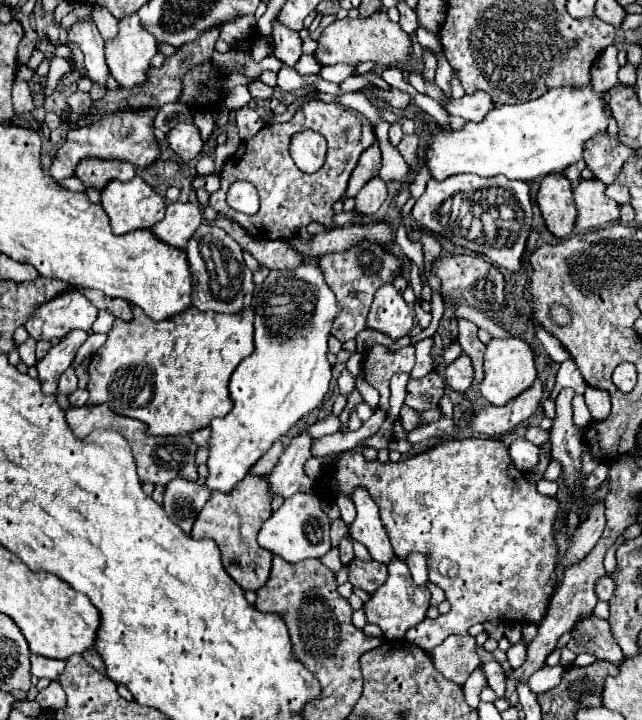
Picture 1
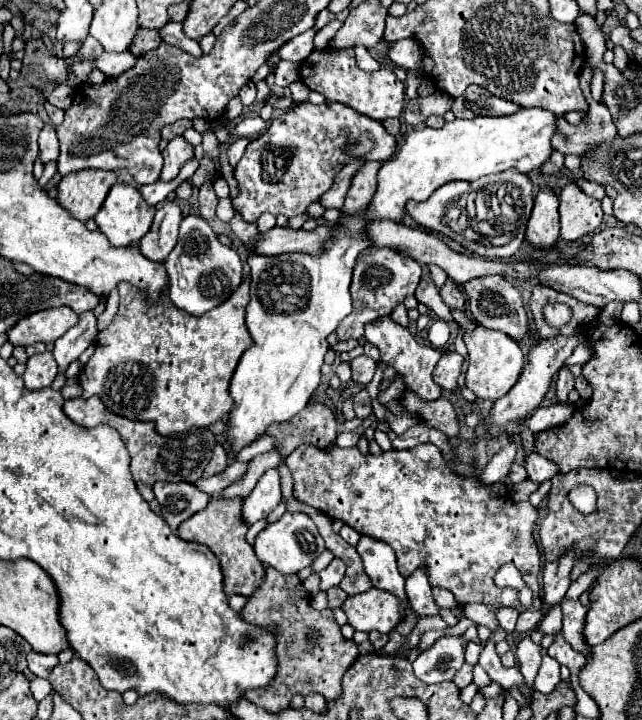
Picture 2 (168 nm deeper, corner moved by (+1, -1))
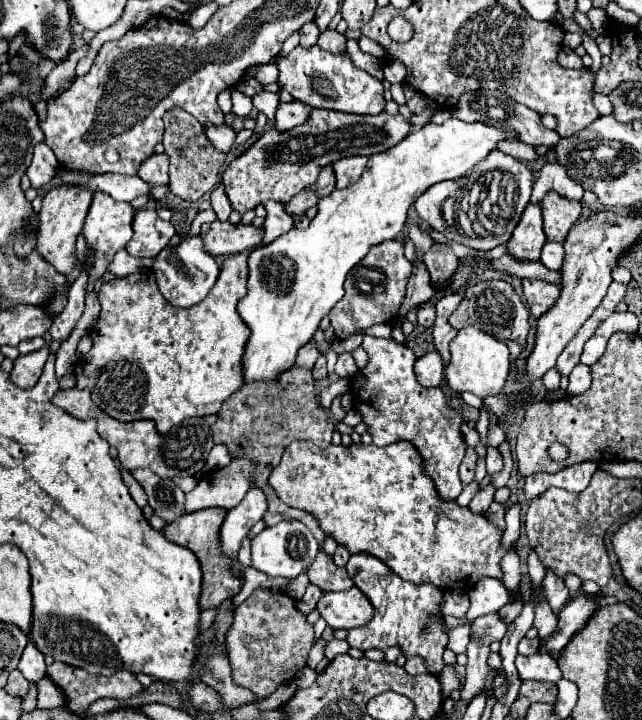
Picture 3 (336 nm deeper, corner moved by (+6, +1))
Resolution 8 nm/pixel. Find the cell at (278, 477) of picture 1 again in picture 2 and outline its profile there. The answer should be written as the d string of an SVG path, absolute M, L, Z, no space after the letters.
M271 468L259 478L255 490L243 502L245 522L255 524L257 520L267 518L267 514L279 504L279 500L281 500L279 468Z

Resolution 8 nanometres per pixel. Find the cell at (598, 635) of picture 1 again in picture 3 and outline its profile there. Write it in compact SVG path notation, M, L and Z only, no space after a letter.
M546 570L546 576L542 580L542 592L544 592L550 608L554 610L554 614L558 610L562 610L562 606L568 602L568 588L566 588L564 580L560 576L556 576L552 570Z

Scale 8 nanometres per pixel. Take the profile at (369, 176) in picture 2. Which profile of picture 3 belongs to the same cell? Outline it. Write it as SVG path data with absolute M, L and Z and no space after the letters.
M348 156L334 162L334 174L336 174L336 188L346 188L358 180L366 168L366 156Z

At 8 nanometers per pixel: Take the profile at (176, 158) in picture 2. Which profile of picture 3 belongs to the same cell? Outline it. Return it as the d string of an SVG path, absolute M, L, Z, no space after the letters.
M152 154L138 168L138 178L142 178L148 186L168 184L168 160L166 154Z

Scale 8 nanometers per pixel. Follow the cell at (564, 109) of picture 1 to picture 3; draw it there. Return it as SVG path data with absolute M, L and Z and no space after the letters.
M448 118L442 124L430 122L416 132L410 132L406 140L388 148L386 152L370 156L358 182L350 184L344 190L334 190L328 196L322 196L316 204L318 214L310 220L310 226L306 230L290 230L284 236L278 236L274 242L266 244L264 248L254 250L248 258L250 266L248 294L238 302L238 314L252 332L242 360L246 382L274 380L280 372L294 366L298 348L312 340L320 320L344 296L346 274L352 270L354 264L358 264L368 254L372 244L376 246L384 240L394 240L400 234L406 222L408 208L422 192L426 192L436 182L464 176L480 160L484 160L500 140L514 140L514 138L516 138L514 132L504 130L500 126L486 126L482 122L466 124L458 118Z

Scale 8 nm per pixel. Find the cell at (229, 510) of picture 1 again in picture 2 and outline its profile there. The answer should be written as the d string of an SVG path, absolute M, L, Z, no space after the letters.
M211 498L205 510L191 516L183 526L179 526L179 536L189 542L199 542L209 546L221 562L225 586L223 592L227 596L243 594L251 596L265 580L265 566L253 552L253 546L247 542L249 526L243 522L243 500L245 498Z

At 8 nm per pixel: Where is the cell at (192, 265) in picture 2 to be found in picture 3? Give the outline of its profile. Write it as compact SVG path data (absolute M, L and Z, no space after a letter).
M194 236L194 238L184 240L176 248L164 248L154 258L152 270L154 270L156 284L158 284L158 290L162 292L162 296L174 306L190 308L190 306L194 306L206 298L206 294L214 286L214 280L220 272L220 266L216 264L216 260L208 252L204 252L200 236Z

